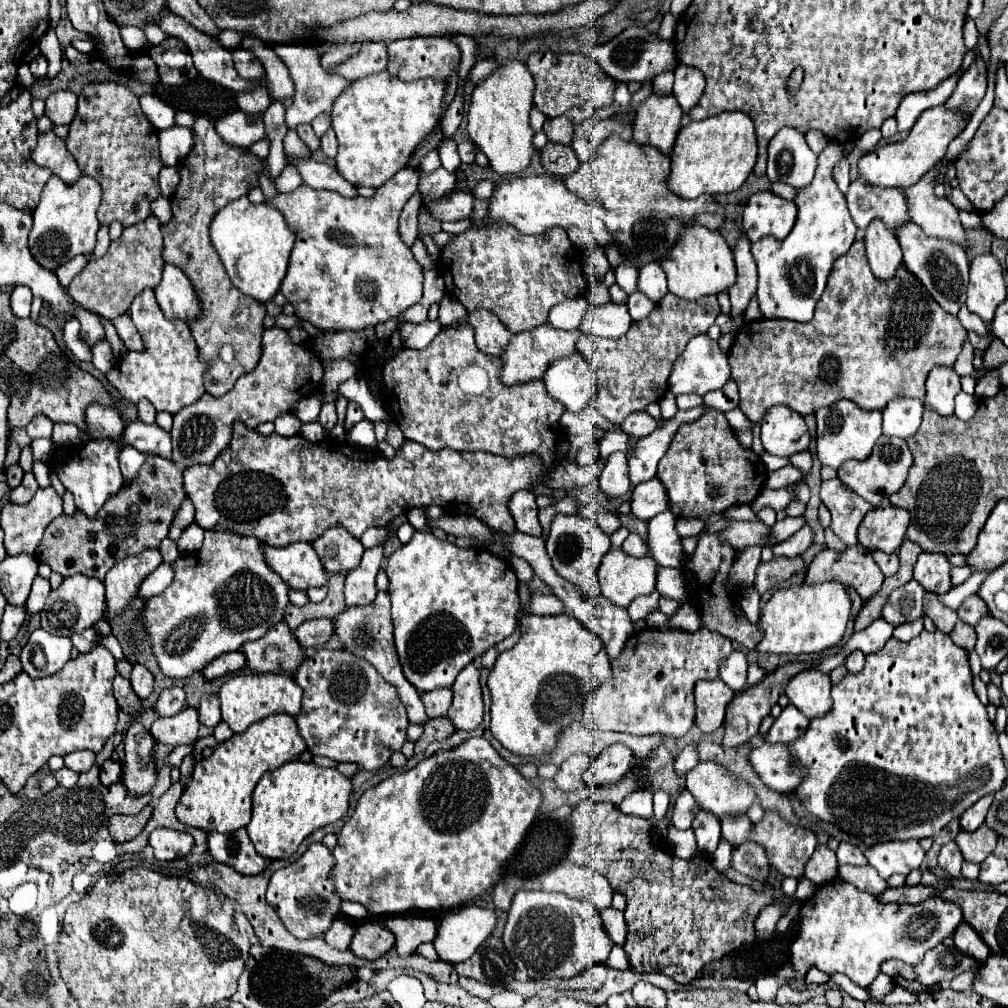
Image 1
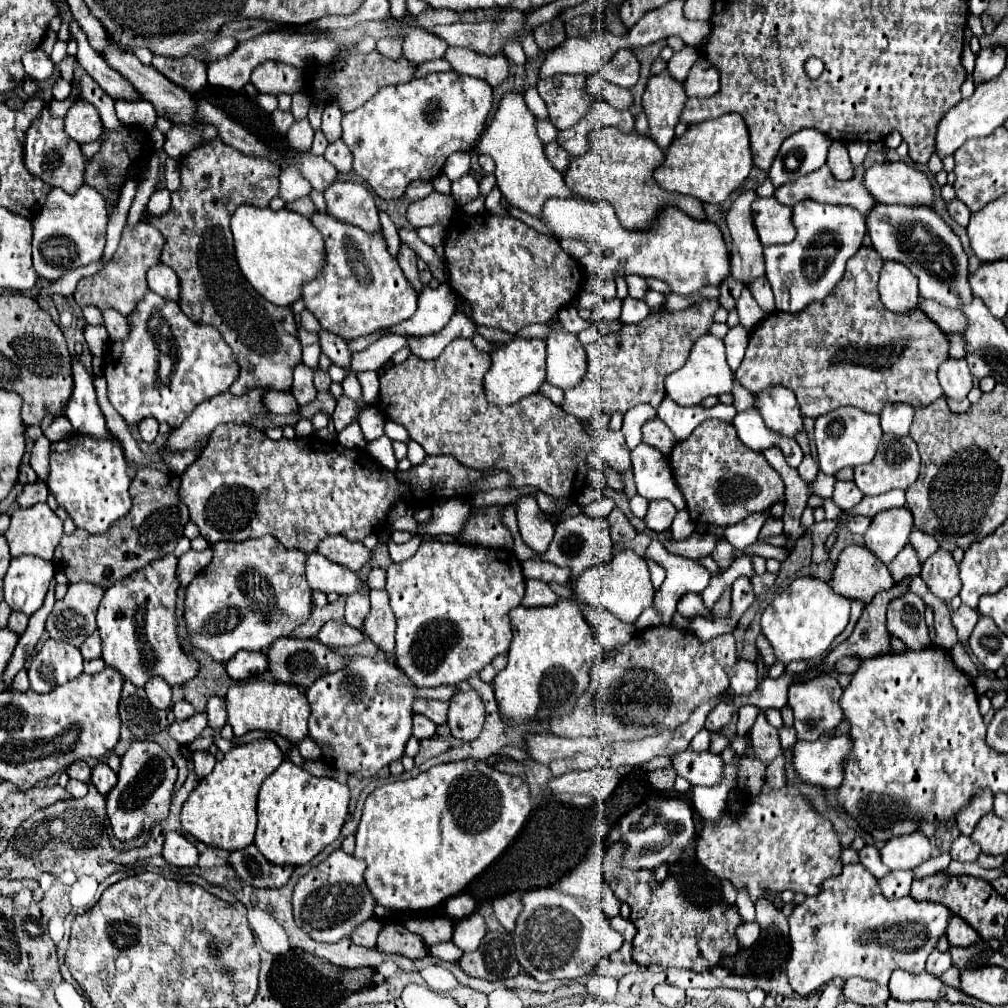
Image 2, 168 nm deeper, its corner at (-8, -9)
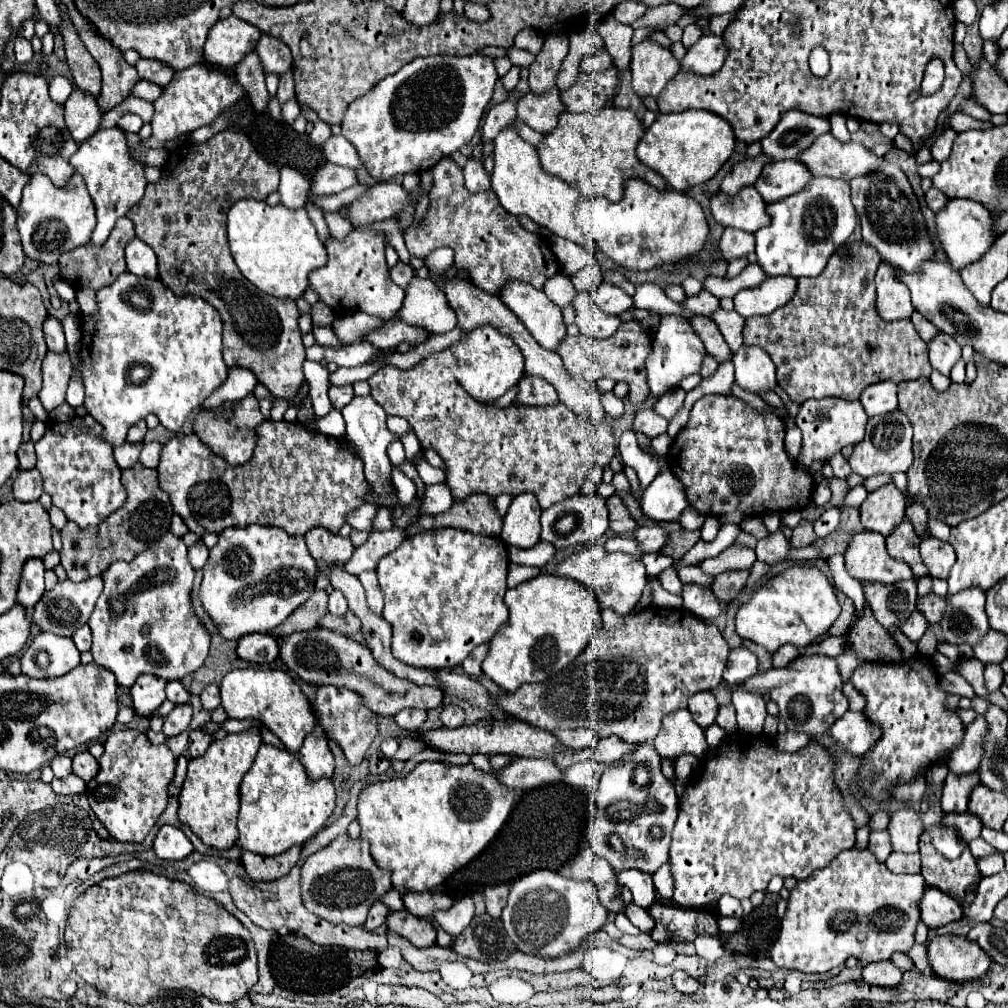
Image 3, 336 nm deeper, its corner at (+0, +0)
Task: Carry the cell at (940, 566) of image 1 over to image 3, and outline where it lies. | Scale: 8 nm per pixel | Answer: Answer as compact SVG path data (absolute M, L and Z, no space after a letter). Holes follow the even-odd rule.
M927 537L927 541L921 541L921 557L933 579L947 579L949 569L955 563L955 551L951 543L935 537Z

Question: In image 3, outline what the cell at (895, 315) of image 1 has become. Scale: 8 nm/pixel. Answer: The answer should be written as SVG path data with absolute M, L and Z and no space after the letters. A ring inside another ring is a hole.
M855 241L839 247L827 263L827 269L819 277L797 279L795 295L789 303L775 309L767 317L751 317L745 321L743 345L759 345L771 357L777 367L777 381L781 389L795 403L805 403L807 399L841 397L845 401L859 401L865 387L881 381L909 381L917 377L929 377L929 349L919 337L911 319L883 321L875 307L875 285L873 277L881 263L879 253L865 241Z

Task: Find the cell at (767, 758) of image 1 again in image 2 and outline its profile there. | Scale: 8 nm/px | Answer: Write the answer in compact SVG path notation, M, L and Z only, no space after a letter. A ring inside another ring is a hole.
M841 734L827 742L797 742L793 750L793 766L805 782L835 790L843 782L843 758L851 750L851 738Z

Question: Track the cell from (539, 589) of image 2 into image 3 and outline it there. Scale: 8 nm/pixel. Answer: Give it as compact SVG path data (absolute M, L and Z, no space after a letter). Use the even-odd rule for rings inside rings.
M511 563L509 565L509 577L507 577L507 585L509 587L517 587L525 581L531 581L539 575L541 571L537 567L527 567L527 565L517 565L517 563Z

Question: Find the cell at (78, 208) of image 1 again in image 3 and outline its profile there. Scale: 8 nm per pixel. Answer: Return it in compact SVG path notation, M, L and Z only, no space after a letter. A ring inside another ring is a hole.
M39 173L33 175L23 189L23 199L17 215L17 229L25 255L45 265L55 265L63 253L87 245L95 229L95 205L83 177L79 177L77 173L69 179L65 187L55 187L47 177Z

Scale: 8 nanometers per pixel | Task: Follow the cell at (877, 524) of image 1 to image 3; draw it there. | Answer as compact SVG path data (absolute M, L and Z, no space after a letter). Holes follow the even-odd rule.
M893 483L879 487L877 491L869 493L861 505L861 525L865 531L881 533L889 537L893 529L905 519L905 505L907 497L901 493Z

